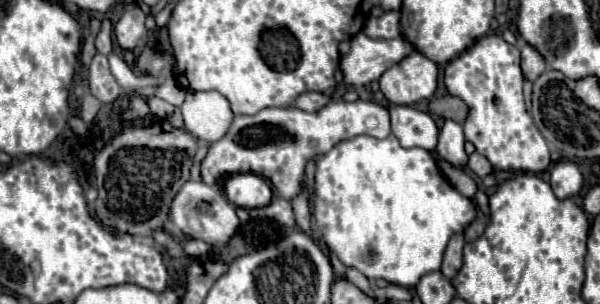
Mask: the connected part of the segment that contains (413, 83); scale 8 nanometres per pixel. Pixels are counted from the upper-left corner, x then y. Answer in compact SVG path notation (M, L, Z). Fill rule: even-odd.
M414 52L382 74L380 90L392 104L414 104L434 96L436 80L436 64L424 54Z

